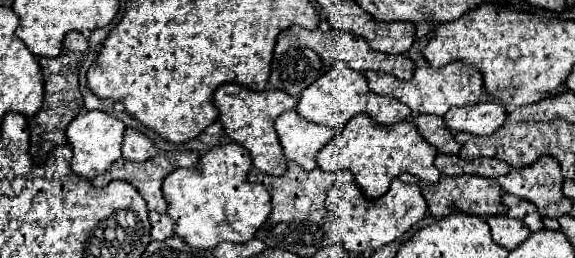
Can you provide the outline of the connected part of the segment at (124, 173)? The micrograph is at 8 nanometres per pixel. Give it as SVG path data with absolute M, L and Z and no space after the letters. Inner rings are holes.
M195 150L165 152L145 162L131 162L131 160L119 158L117 162L113 162L113 166L107 172L99 174L93 180L93 186L103 188L105 182L109 180L125 180L139 190L149 210L163 214L167 210L167 200L163 198L163 192L161 192L163 178L175 168L193 168L197 160L199 160L199 154Z

